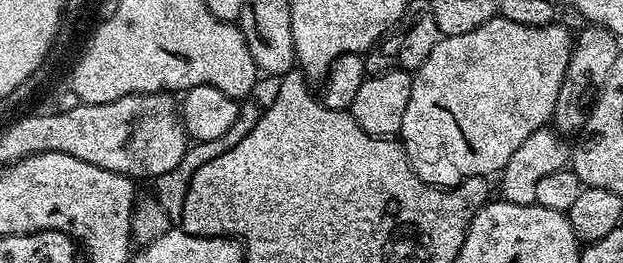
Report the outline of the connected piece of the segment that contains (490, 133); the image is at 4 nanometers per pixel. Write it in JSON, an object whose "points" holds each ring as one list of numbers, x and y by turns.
{"points":[[496,16,481,24,481,28,473,28,473,32,440,37,425,64,414,71,409,108,405,108,401,131,401,145,421,180,446,188,455,185,455,170,463,178,498,175,505,164,509,164,509,156,513,156,533,132,550,123,551,109,557,104,557,88,561,88,573,45,573,34,559,25,526,26]]}

